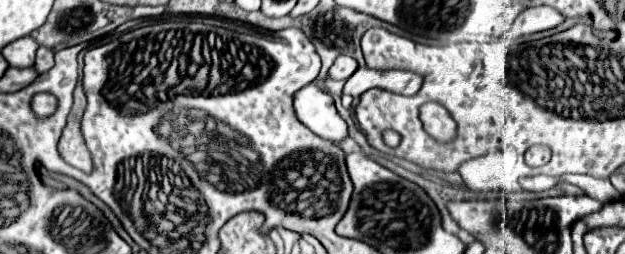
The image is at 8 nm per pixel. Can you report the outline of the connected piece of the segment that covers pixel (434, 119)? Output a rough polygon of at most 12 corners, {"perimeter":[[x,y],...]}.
{"perimeter":[[428,106],[422,126],[434,140],[452,142],[456,124],[442,106]]}

